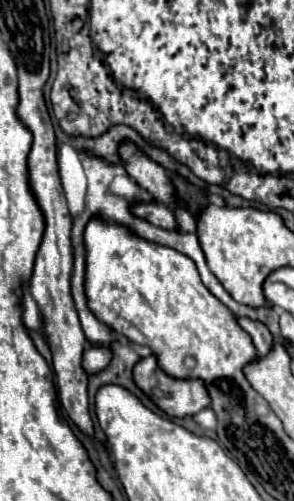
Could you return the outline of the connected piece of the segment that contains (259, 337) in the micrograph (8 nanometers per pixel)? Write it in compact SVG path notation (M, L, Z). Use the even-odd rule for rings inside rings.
M244 316L236 318L236 322L240 324L240 328L242 328L244 332L250 334L250 338L252 338L252 342L254 342L258 354L270 350L270 344L274 342L274 338L272 338L270 330L268 330L262 322L258 322L258 320L250 320L250 318L244 318Z

